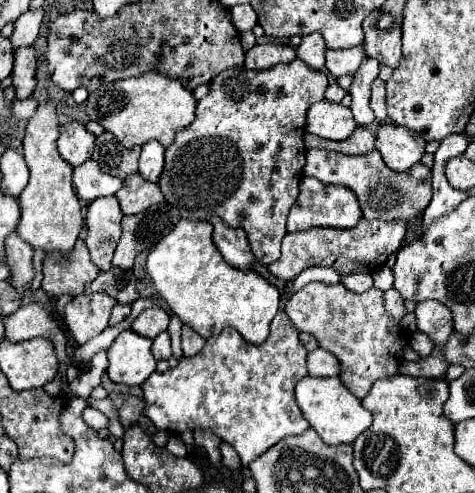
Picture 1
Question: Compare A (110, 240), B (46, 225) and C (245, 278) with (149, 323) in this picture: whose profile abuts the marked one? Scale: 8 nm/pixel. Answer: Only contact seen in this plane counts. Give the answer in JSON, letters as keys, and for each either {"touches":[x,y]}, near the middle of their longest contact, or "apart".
{"A":"apart","B":"apart","C":{"touches":[165,308]}}

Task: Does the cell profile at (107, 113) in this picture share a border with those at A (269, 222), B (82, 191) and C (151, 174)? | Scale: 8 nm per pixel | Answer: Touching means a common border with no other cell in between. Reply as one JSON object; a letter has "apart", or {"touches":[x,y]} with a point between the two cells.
{"A":{"touches":[184,126]},"B":"apart","C":{"touches":[155,140]}}

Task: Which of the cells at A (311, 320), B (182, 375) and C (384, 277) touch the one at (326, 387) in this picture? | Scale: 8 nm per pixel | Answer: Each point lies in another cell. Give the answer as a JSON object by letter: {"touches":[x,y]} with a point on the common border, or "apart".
{"A":{"touches":[348,389]},"B":{"touches":[297,403]},"C":"apart"}

